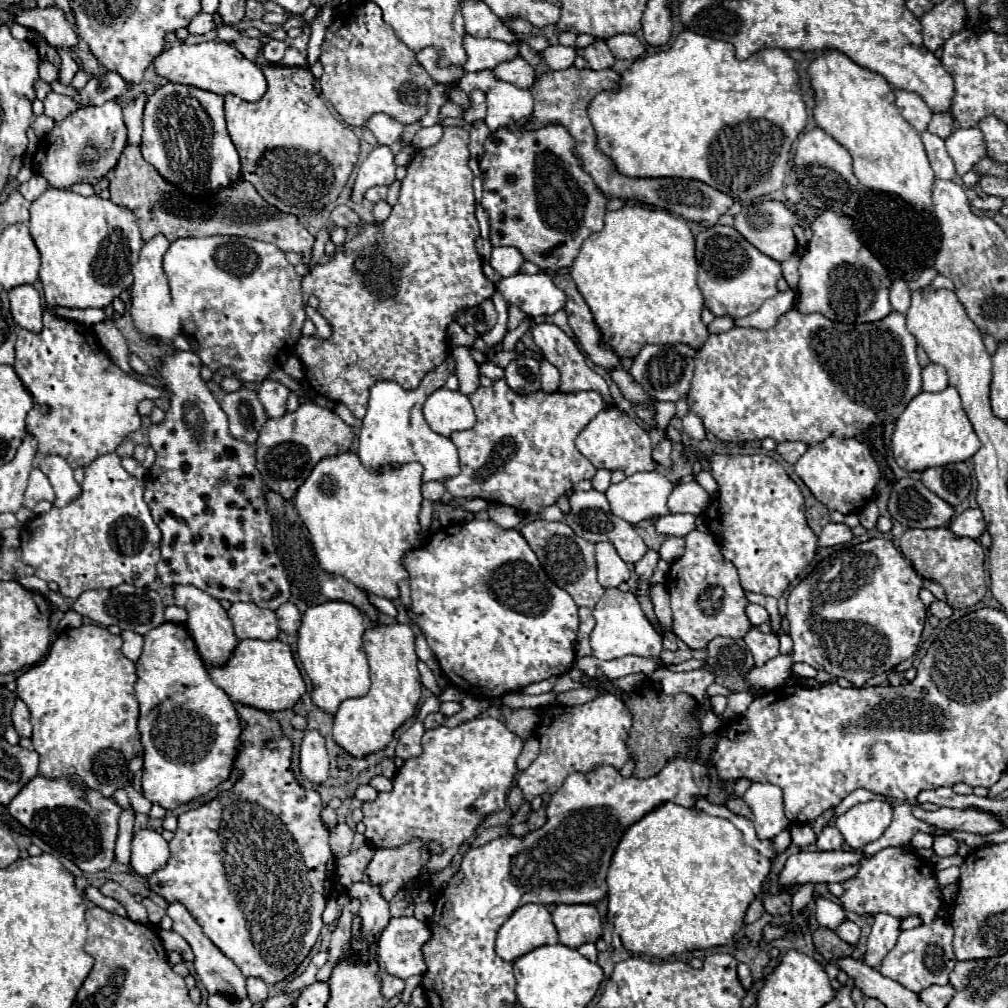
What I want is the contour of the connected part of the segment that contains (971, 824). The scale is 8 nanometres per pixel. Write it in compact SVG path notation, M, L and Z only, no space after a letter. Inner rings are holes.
M920 805L914 808L914 817L936 827L936 829L958 829L958 831L968 831L968 833L994 833L1004 829L998 819L990 813L982 813L978 809L948 809L940 807L938 811L930 813L924 811Z

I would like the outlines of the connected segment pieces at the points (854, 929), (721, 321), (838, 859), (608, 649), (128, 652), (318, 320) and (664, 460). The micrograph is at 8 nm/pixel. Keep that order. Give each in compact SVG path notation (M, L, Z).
M844 921L844 923L836 929L836 935L838 935L842 941L854 945L854 943L858 941L858 937L860 937L860 927L858 927L856 923L852 923L852 921Z
M716 317L710 325L708 325L708 331L710 333L724 333L728 329L734 327L734 319L732 317Z
M800 851L790 855L782 873L780 885L792 883L844 883L858 873L860 861L868 859L866 853L856 851Z
M606 589L606 593L600 597L596 609L594 609L596 627L590 635L590 645L594 649L594 655L598 659L616 659L624 655L638 655L638 657L660 657L662 653L662 637L656 633L656 629L646 619L638 599L634 593L622 593L620 589Z
M122 631L120 633L124 645L122 645L122 653L132 661L136 663L140 659L140 653L142 653L142 635L138 633L132 633L132 631Z
M306 305L306 313L308 313L308 319L316 325L316 337L318 337L318 339L328 339L328 337L332 335L332 327L328 325L328 321L326 321L318 311L314 311L314 309L308 307L308 305Z
M666 439L666 441L660 441L654 451L652 451L652 457L656 459L656 463L668 467L672 461L670 461L670 451L672 451L672 443Z

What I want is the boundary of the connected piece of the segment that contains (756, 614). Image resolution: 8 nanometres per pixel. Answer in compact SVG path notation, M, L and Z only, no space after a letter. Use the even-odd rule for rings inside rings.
M750 603L750 605L746 607L746 613L748 613L748 619L752 621L752 625L762 625L762 623L770 621L770 615L768 615L768 611L766 611L762 605Z

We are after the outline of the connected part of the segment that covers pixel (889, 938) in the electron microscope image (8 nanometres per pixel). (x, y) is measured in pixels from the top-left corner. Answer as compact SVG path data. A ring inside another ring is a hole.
M878 913L874 917L872 933L868 937L868 951L864 955L864 961L870 967L878 967L884 955L896 945L896 939L900 935L900 923L898 917L888 917L888 913Z

